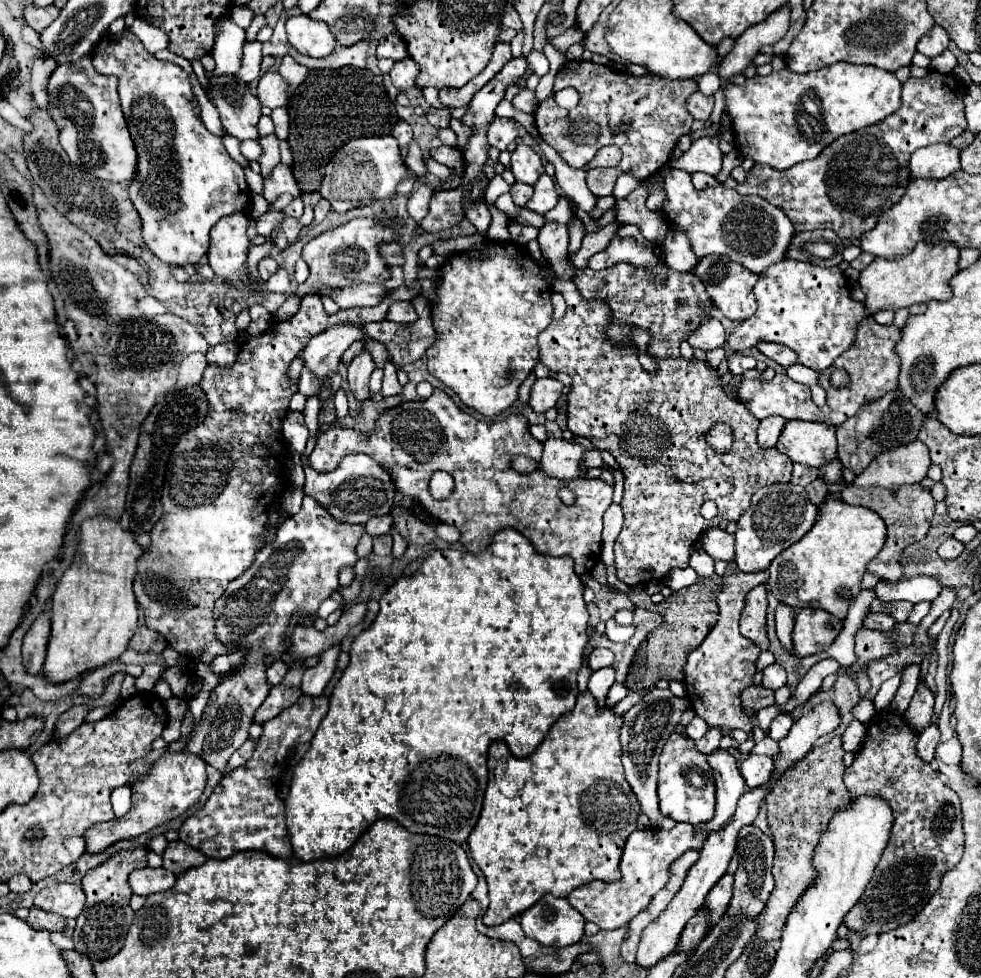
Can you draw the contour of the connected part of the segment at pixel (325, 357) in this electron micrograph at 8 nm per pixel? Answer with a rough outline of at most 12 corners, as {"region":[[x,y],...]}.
{"region":[[338,324],[316,334],[304,350],[304,366],[320,380],[329,400],[328,374],[342,352],[366,334],[360,324]]}

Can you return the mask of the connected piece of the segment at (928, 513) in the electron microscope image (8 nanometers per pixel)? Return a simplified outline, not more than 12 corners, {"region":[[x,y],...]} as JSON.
{"region":[[846,486],[846,504],[876,512],[888,528],[866,566],[898,582],[902,550],[922,540],[936,500],[914,486]]}

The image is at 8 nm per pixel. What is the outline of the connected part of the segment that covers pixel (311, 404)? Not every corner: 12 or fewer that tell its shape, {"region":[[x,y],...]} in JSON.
{"region":[[307,398],[302,412],[310,436],[306,444],[306,458],[316,444],[319,429],[320,399]]}

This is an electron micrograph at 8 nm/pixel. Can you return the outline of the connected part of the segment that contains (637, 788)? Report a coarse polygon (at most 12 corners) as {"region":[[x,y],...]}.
{"region":[[650,688],[624,714],[624,776],[656,828],[658,758],[688,700]]}

